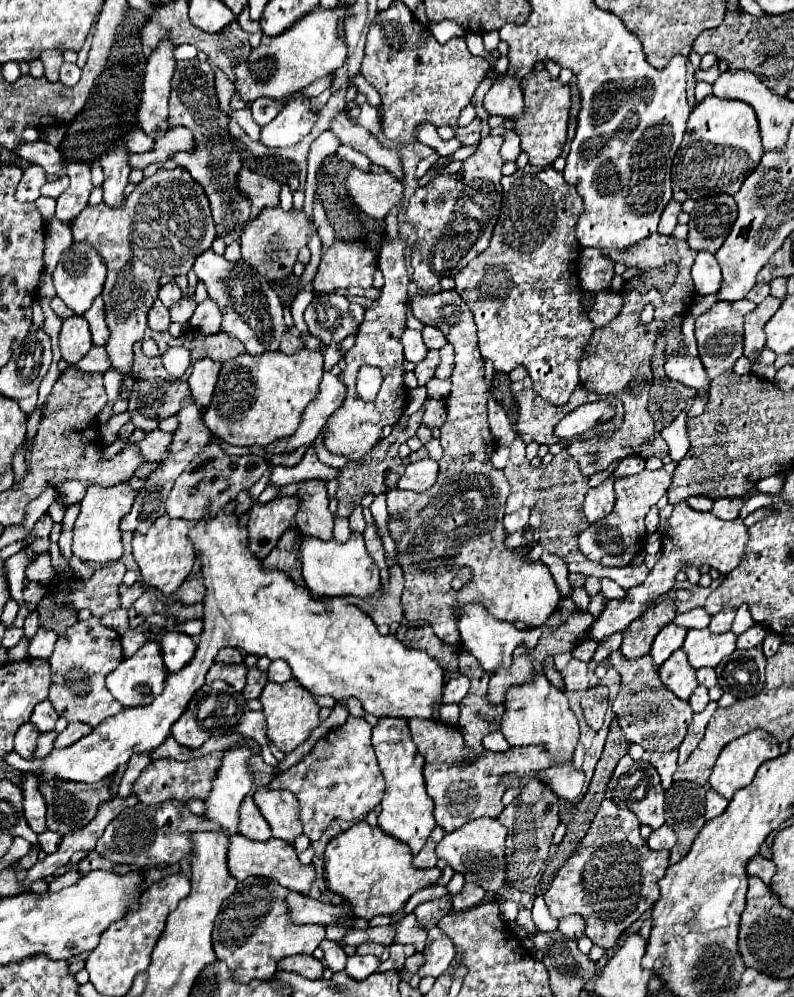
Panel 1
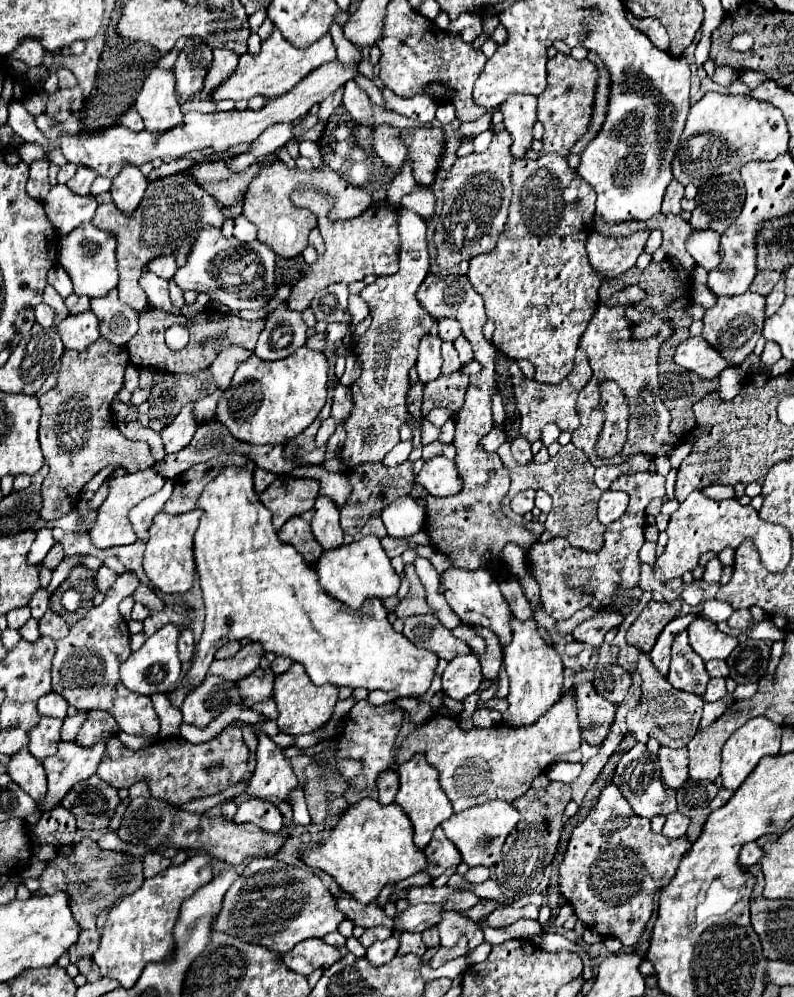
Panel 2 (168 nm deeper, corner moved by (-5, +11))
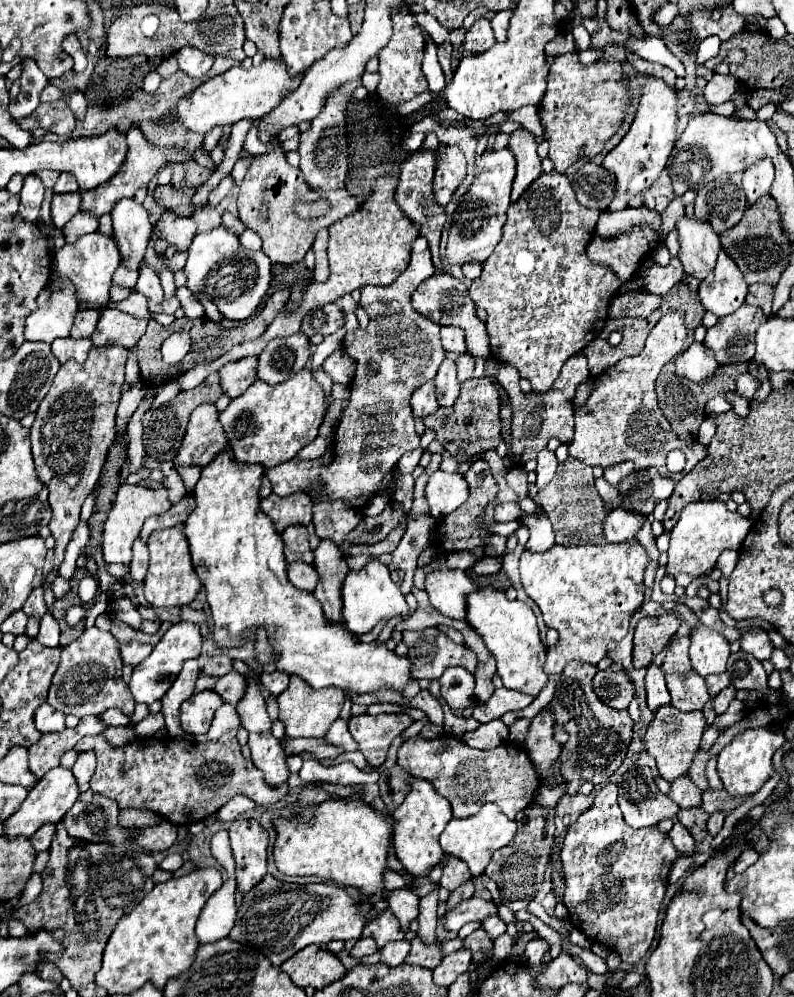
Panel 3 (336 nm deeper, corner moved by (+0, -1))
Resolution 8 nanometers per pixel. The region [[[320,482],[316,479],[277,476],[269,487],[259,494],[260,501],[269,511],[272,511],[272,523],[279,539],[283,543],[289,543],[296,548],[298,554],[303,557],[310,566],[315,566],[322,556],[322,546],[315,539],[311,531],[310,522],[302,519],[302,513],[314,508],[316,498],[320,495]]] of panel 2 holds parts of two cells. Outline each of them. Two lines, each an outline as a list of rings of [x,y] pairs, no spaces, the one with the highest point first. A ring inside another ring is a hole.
[[[277,476],[259,496],[263,505],[272,511],[272,523],[277,532],[288,519],[312,510],[320,490],[316,479]]]
[[[301,516],[288,519],[280,531],[277,531],[277,535],[283,543],[289,543],[296,548],[310,566],[314,567],[322,556],[322,546],[315,539],[310,522],[304,521]]]

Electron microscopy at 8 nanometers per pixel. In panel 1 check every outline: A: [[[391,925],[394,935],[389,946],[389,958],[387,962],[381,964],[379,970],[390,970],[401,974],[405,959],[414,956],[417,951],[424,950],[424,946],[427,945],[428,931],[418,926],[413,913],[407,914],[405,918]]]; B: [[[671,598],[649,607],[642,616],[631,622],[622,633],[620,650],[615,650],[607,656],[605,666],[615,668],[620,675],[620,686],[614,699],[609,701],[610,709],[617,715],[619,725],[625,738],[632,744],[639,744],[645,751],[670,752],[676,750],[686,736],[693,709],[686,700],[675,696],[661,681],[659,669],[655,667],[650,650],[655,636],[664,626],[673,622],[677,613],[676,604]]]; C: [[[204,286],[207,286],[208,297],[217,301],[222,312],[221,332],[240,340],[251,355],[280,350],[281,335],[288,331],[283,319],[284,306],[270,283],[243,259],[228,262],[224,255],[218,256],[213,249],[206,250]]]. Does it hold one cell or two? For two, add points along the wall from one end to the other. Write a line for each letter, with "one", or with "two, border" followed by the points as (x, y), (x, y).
A: two, border (392, 943), (410, 943), (417, 950)
B: two, border (619, 651), (630, 658), (636, 658), (649, 653)
C: one

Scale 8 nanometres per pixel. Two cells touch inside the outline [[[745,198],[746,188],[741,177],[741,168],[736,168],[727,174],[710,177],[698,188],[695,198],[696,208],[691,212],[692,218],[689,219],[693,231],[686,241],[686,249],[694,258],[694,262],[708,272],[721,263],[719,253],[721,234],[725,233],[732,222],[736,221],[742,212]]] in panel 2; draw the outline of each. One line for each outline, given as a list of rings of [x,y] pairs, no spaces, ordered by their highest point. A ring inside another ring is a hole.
[[[741,168],[708,178],[698,188],[696,208],[689,219],[690,226],[692,229],[708,228],[719,234],[725,233],[742,212],[745,198]]]
[[[693,229],[686,241],[686,249],[694,262],[709,272],[721,263],[720,240],[721,234],[712,229]]]

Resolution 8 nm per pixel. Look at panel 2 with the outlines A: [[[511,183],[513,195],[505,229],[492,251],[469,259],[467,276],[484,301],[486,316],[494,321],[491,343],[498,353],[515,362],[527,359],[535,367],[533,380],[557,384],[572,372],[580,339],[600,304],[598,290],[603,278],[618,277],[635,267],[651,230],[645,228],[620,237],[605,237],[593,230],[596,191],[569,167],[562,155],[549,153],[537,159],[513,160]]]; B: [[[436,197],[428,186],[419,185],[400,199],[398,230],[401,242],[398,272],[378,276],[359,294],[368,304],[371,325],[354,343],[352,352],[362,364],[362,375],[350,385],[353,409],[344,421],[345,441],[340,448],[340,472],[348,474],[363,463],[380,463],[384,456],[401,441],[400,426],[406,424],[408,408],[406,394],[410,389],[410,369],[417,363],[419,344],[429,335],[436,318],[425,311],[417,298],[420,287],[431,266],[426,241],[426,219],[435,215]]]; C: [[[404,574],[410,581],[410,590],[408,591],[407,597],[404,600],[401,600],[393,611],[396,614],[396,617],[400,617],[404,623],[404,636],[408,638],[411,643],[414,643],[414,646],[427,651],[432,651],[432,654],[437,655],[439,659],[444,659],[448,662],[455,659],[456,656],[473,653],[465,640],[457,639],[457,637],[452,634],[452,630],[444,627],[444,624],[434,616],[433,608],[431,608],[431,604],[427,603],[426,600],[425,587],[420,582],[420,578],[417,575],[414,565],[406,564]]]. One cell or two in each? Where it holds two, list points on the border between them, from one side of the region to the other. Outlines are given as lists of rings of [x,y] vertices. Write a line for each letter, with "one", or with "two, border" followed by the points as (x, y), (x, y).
A: two, border (592, 229), (585, 240), (585, 250), (589, 263), (603, 277)
B: two, border (399, 208), (411, 210), (425, 219)
C: two, border (432, 614), (412, 615), (403, 621)

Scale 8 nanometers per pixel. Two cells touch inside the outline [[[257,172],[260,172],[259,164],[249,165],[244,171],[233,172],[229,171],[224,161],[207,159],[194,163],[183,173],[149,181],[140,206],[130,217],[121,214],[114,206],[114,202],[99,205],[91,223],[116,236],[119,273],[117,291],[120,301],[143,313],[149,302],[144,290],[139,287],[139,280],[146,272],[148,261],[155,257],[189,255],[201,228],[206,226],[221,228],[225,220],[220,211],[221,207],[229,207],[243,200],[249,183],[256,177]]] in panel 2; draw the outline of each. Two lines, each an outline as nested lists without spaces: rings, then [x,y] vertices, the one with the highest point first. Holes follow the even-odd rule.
[[[207,159],[194,163],[184,174],[192,177],[193,182],[210,194],[219,205],[229,207],[243,200],[249,183],[260,172],[259,164],[249,165],[240,172],[229,171],[224,161]]]
[[[182,172],[149,181],[140,206],[130,217],[121,214],[114,206],[114,202],[99,205],[91,223],[116,236],[119,273],[117,291],[120,301],[143,313],[149,302],[144,290],[139,287],[139,280],[146,272],[148,261],[155,257],[189,255],[190,248],[201,228],[222,227],[225,216],[220,211],[221,207],[209,193],[199,187],[199,184],[193,182],[192,177]]]

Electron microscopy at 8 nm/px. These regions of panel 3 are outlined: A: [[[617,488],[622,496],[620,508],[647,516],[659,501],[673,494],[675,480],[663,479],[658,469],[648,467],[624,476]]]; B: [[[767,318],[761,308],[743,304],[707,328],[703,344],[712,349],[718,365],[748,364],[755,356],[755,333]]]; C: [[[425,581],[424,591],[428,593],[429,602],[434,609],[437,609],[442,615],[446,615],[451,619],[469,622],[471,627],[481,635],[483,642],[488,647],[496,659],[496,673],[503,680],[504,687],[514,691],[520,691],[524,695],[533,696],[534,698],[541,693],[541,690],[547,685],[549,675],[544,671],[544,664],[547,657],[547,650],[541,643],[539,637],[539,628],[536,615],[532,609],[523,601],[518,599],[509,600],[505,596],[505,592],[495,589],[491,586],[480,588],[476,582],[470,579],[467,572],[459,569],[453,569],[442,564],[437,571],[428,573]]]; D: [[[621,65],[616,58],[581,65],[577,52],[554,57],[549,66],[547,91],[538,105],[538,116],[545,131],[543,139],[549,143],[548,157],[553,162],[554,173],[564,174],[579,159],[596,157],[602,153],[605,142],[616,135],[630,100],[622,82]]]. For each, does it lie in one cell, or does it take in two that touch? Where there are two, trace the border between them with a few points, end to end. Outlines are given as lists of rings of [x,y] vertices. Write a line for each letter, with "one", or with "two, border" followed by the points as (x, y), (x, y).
A: one
B: one
C: two, border (480, 588), (472, 591), (465, 599), (467, 621)
D: one

